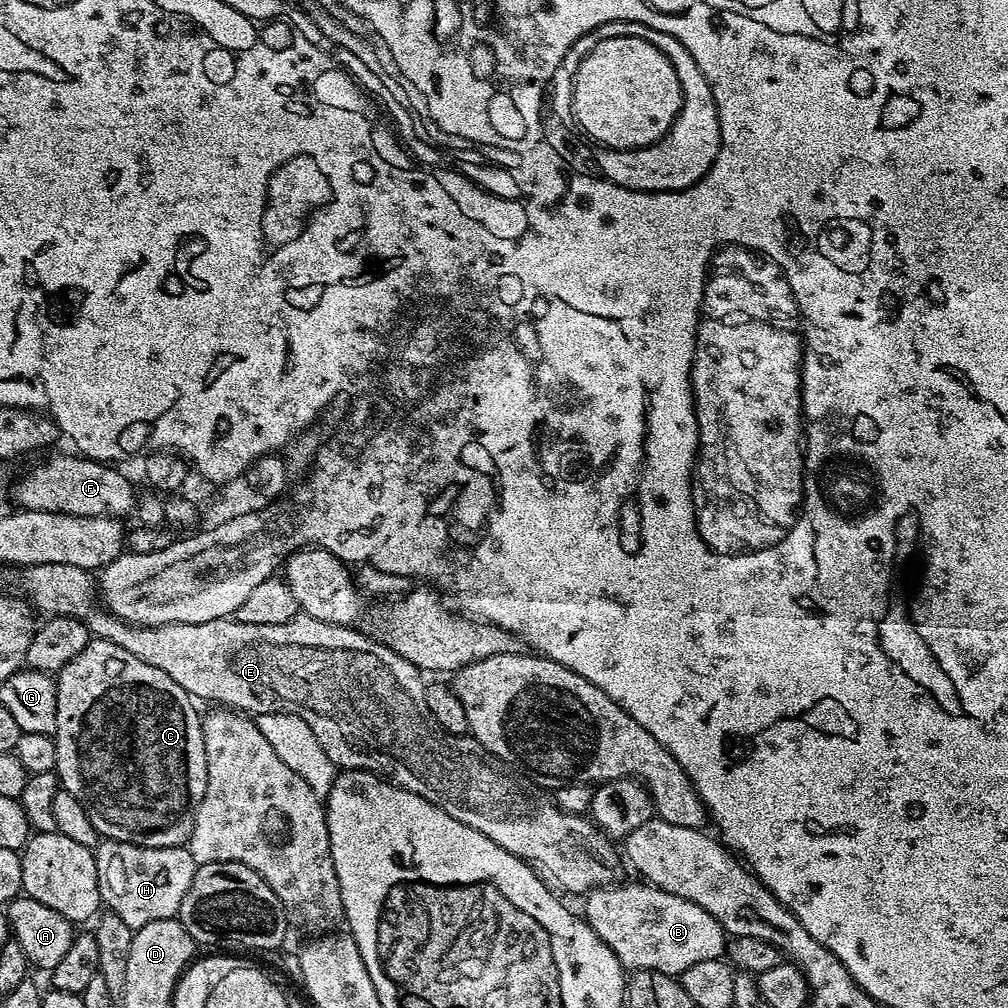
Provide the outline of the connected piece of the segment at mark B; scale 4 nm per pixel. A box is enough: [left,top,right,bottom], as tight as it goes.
[582,882,726,977]

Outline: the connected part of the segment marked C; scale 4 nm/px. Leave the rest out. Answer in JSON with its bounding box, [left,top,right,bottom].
[54,638,208,846]

